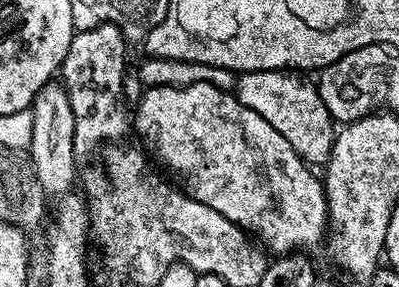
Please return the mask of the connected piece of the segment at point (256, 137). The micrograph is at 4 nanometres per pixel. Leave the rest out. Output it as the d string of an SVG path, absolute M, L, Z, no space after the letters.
M192 83L184 87L172 87L171 85L156 87L152 85L143 92L134 110L132 113L133 132L135 134L138 132L139 135L142 136L143 143L141 142L141 144L148 150L149 156L153 158L167 174L174 173L175 178L173 177L173 180L177 182L183 193L187 193L190 197L195 197L197 201L204 203L204 207L212 207L212 211L220 211L220 215L224 215L224 219L236 223L243 232L253 235L255 238L258 236L263 242L258 241L261 242L267 250L270 248L271 251L274 252L274 255L290 255L295 251L306 251L302 249L310 249L313 245L320 244L321 241L323 244L324 234L328 229L326 191L323 182L319 180L319 178L317 181L317 179L314 178L315 170L307 165L301 157L298 157L296 151L292 151L288 139L284 139L284 135L280 135L280 131L275 131L261 115L256 115L256 111L250 110L249 107L244 107L244 103L240 103L233 92L216 87L212 83Z

